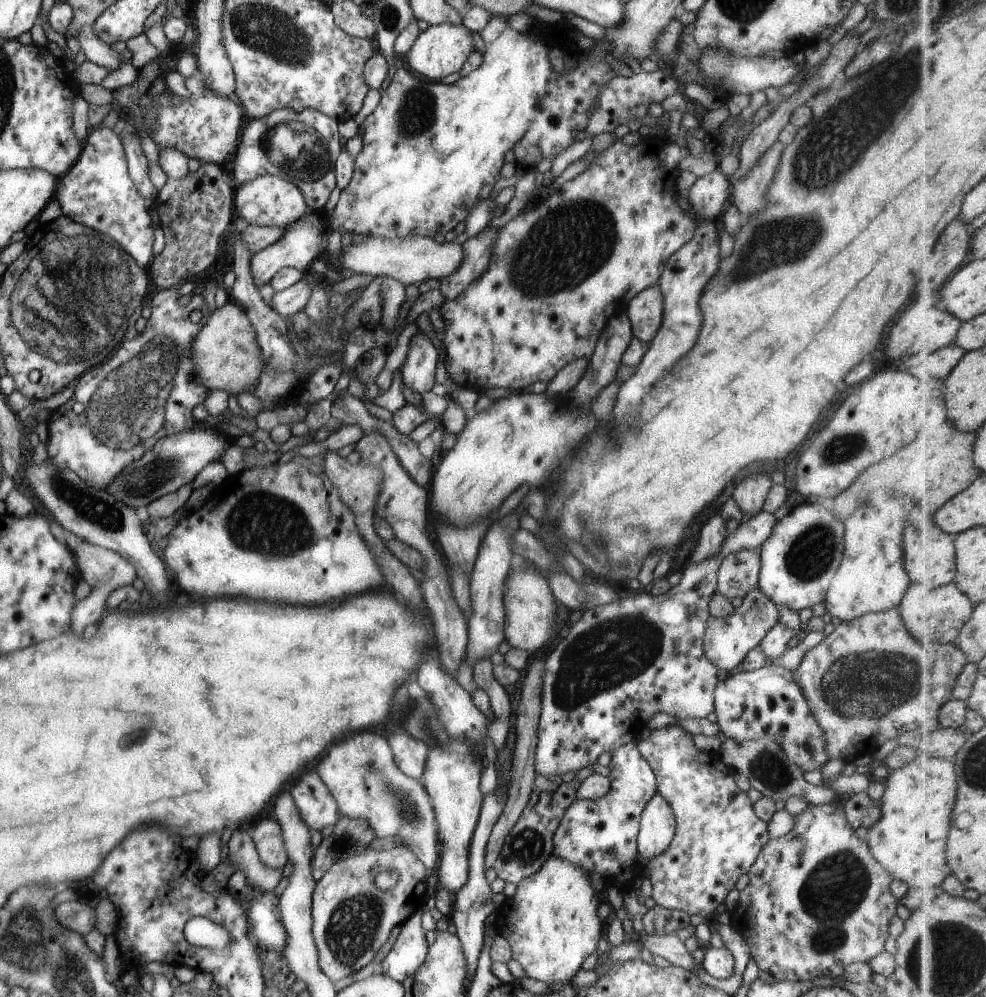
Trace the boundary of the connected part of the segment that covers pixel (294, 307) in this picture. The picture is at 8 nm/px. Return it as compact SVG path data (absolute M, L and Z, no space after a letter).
M298 280L290 288L275 292L270 306L279 316L292 318L297 312L302 311L310 300L310 288L312 286L306 280Z

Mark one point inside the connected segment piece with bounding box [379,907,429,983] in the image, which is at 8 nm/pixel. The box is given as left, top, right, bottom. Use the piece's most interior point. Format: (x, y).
(410, 950)

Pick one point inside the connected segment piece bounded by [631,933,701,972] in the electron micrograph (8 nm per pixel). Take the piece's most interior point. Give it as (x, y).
(670, 947)

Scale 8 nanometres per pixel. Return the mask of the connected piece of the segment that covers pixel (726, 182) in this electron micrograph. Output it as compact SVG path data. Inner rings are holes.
M719 169L696 179L689 190L688 200L693 206L691 213L697 221L712 221L725 209L726 198L732 191L730 178Z

